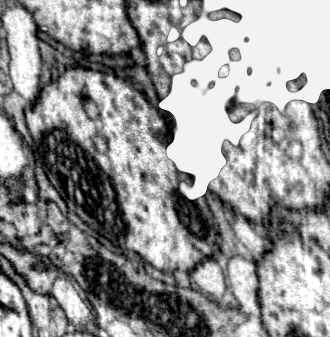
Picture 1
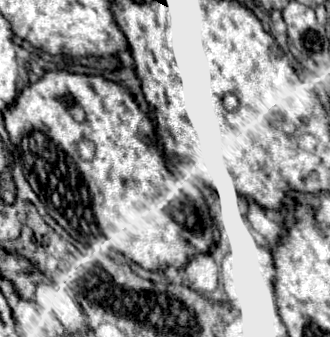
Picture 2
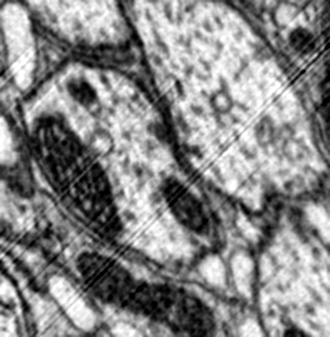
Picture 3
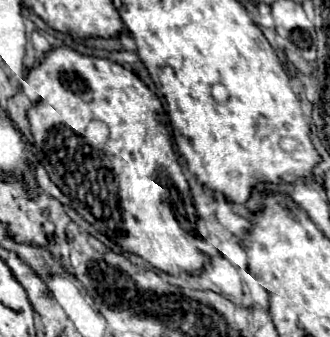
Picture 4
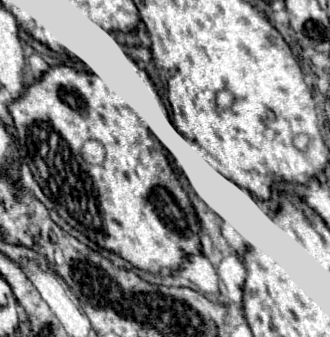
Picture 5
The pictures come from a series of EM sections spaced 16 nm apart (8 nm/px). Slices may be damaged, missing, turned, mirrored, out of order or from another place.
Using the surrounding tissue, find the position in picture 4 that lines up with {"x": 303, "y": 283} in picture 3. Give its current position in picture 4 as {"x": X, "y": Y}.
{"x": 299, "y": 273}

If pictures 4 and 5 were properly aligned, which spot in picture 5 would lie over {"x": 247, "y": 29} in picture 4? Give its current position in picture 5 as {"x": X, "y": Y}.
{"x": 259, "y": 29}

